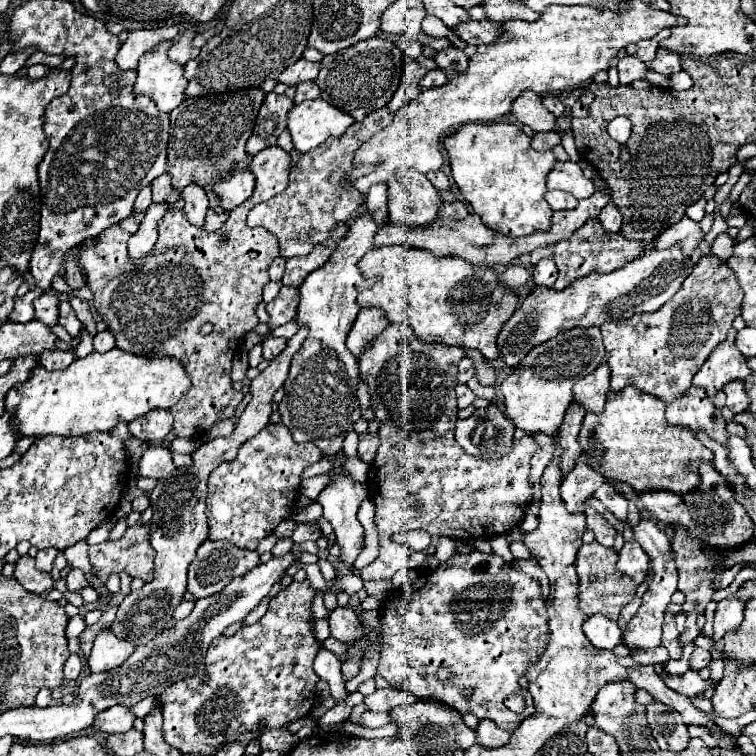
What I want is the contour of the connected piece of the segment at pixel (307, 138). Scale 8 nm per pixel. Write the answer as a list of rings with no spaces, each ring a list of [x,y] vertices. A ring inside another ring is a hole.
[[[305,100],[291,108],[287,128],[291,132],[295,150],[305,154],[307,150],[323,144],[329,136],[343,136],[343,132],[355,120],[325,100]]]

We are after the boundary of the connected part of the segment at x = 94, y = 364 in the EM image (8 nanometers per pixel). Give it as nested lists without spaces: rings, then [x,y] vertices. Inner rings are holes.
[[[113,348],[105,354],[91,352],[85,358],[77,358],[69,368],[47,372],[43,366],[37,366],[31,378],[19,386],[15,386],[7,394],[5,408],[15,408],[13,426],[23,436],[81,436],[95,430],[111,430],[117,422],[129,424],[139,416],[145,416],[151,410],[169,410],[179,402],[179,398],[191,388],[191,380],[183,368],[183,364],[169,356],[137,356],[119,348]]]

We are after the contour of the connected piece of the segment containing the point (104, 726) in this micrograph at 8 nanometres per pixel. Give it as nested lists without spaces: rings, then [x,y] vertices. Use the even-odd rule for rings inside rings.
[[[113,706],[113,708],[103,710],[99,716],[95,716],[93,728],[107,732],[107,734],[121,734],[121,732],[129,732],[133,728],[133,720],[135,720],[135,716],[131,714],[129,708]]]

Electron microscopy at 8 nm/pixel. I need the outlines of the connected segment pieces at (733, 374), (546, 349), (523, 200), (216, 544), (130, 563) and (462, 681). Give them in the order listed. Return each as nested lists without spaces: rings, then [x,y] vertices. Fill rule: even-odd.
[[[731,328],[725,342],[721,342],[709,354],[701,370],[693,376],[693,384],[703,386],[709,398],[713,398],[727,382],[737,378],[745,380],[751,374],[751,368],[747,366],[747,358],[735,346],[735,334],[737,330]]]
[[[579,326],[539,344],[539,348],[533,348],[523,358],[521,366],[511,376],[507,376],[507,380],[501,384],[501,392],[505,398],[505,416],[517,428],[529,434],[543,432],[551,436],[553,432],[559,430],[565,410],[573,402],[571,384],[591,374],[601,364],[601,358],[605,354],[607,352],[603,348],[603,336],[597,326],[593,328]]]
[[[505,122],[467,124],[445,138],[445,150],[457,190],[489,228],[513,238],[549,230],[553,210],[545,200],[545,178],[557,162],[553,152],[533,150],[531,138],[519,126]]]
[[[205,540],[205,544],[197,550],[197,556],[189,566],[187,590],[195,598],[213,596],[213,594],[221,592],[235,576],[241,576],[241,574],[249,572],[257,564],[259,564],[259,554],[257,552],[247,552],[247,550],[235,548],[235,544],[231,544],[229,540],[225,540],[225,542],[223,540]]]
[[[151,522],[135,524],[135,526],[129,526],[127,532],[123,534],[123,538],[119,538],[119,540],[105,540],[101,544],[89,546],[89,560],[93,566],[93,574],[101,586],[105,586],[107,578],[115,572],[125,572],[131,578],[143,578],[145,582],[151,580],[153,566],[155,566],[153,564],[155,550],[149,546],[149,530],[151,530]]]
[[[477,550],[471,554],[457,554],[443,562],[441,568],[429,572],[423,588],[412,585],[401,591],[393,590],[382,605],[381,634],[383,648],[377,674],[393,686],[405,686],[419,700],[437,700],[455,708],[459,714],[475,714],[479,720],[493,720],[507,732],[513,732],[533,714],[533,698],[517,680],[527,672],[527,664],[535,664],[539,652],[543,652],[543,644],[547,644],[547,606],[539,582],[515,570],[511,564],[505,564],[497,554],[481,554]],[[439,666],[451,672],[451,682],[439,682]],[[469,688],[471,698],[463,698],[463,690]],[[511,694],[521,694],[525,698],[525,710],[521,714],[511,712],[503,704]]]

